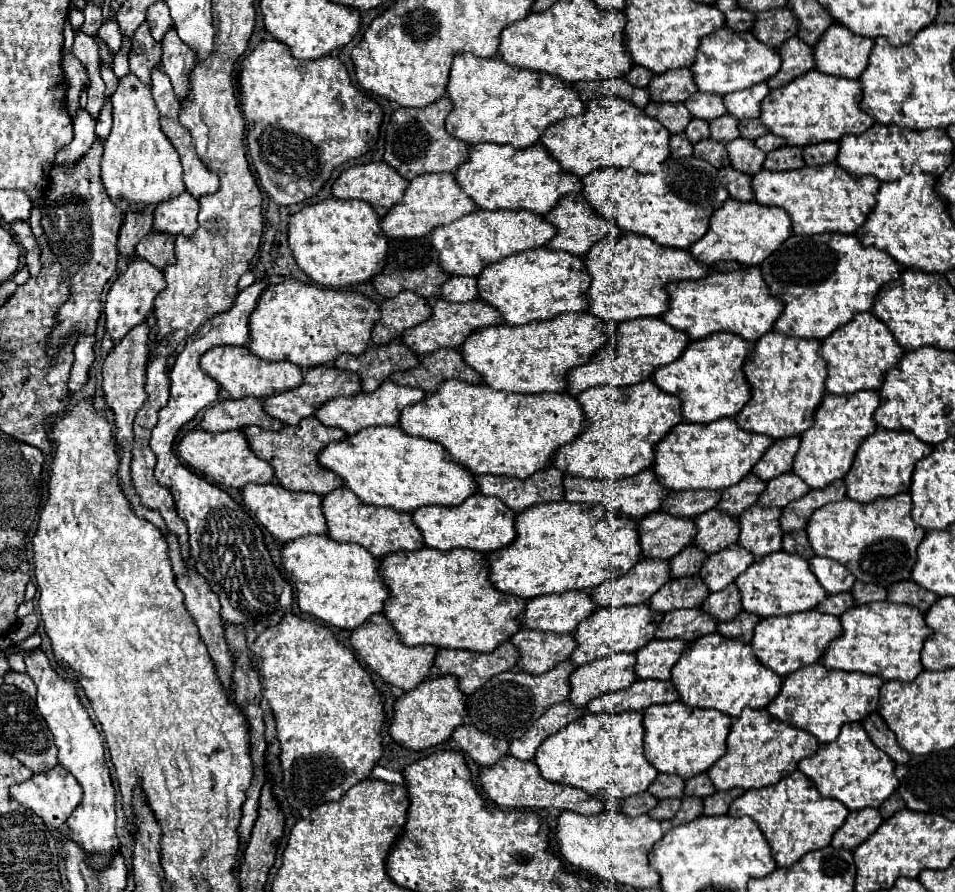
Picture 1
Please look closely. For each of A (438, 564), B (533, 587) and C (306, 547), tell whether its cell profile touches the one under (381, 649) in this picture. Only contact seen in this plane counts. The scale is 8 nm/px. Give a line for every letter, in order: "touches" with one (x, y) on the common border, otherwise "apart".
A: touches (402, 640)
B: apart
C: touches (366, 620)

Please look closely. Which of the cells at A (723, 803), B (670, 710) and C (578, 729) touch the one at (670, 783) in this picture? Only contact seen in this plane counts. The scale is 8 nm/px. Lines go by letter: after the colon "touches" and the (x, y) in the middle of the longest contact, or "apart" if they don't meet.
A: apart
B: touches (673, 774)
C: touches (653, 781)

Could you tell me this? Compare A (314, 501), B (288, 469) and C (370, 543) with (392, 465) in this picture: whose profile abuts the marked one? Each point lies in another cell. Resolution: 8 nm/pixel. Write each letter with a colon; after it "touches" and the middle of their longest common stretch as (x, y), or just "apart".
A: apart
B: touches (328, 468)
C: touches (373, 504)

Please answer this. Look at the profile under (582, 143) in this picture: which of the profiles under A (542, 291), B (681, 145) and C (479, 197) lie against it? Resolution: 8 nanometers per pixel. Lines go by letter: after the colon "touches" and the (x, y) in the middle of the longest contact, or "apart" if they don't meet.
A: apart
B: touches (670, 144)
C: touches (557, 161)

